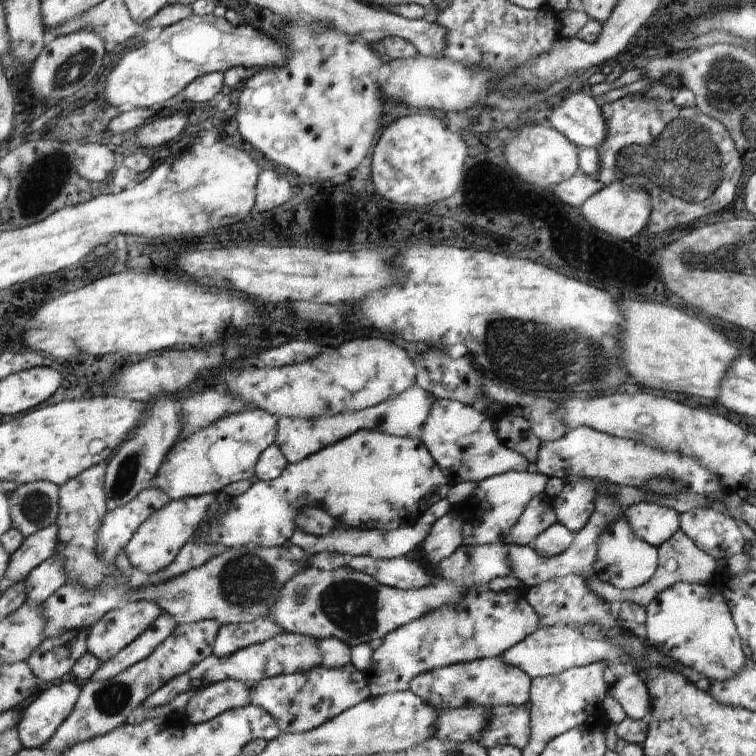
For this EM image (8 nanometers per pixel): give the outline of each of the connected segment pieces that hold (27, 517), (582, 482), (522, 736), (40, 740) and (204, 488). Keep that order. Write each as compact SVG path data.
M52 481L24 483L10 496L13 526L27 538L59 519L61 486Z
M578 478L574 483L566 483L560 492L559 496L553 498L553 509L557 515L557 521L563 524L568 530L576 534L585 528L596 508L597 494L596 479Z
M493 706L489 710L489 721L483 730L482 746L512 745L520 750L529 744L530 719L529 706Z
M63 682L41 691L18 726L23 745L27 749L48 745L74 712L82 691L83 688L74 682Z
M258 408L218 419L212 426L178 443L169 452L154 485L162 487L173 500L214 495L220 493L222 488L228 486L231 482L252 478L255 474L255 464L258 457L276 441L279 420L280 418L277 415L267 413Z

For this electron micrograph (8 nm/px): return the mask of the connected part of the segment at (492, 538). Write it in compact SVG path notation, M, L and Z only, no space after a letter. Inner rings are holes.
M508 471L485 478L476 483L472 496L466 497L456 505L456 512L460 516L460 532L462 545L495 545L505 543L505 539L516 526L518 516L525 512L530 501L538 494L544 493L549 477L538 472Z

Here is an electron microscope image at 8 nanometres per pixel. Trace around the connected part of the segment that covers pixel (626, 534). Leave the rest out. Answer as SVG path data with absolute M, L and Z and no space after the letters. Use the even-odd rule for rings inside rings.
M624 513L615 518L609 527L605 528L597 540L597 557L593 564L593 578L608 582L620 590L630 590L646 584L656 573L658 566L657 547L638 538L632 530Z

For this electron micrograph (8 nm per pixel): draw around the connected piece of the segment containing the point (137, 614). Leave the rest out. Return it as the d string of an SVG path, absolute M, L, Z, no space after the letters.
M142 600L129 603L111 610L105 614L100 621L90 630L88 644L89 650L95 654L103 663L112 660L120 654L127 646L130 646L137 638L140 638L166 611L158 602Z

